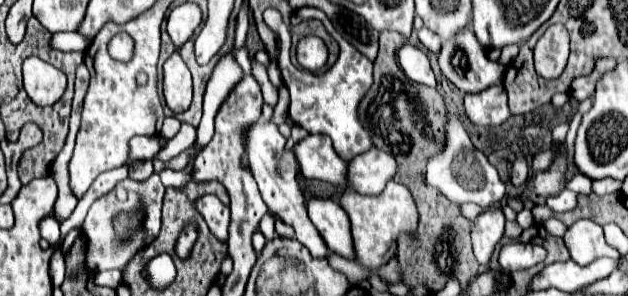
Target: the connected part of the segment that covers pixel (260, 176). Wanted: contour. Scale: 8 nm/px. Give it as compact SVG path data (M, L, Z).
M258 121L258 123L250 125L244 131L246 155L250 159L250 169L252 169L252 175L254 175L256 183L258 183L258 187L260 187L260 193L262 193L264 203L286 225L294 227L296 239L304 247L308 247L308 251L314 257L326 257L326 253L328 253L326 243L324 243L324 239L320 237L320 233L316 231L316 227L312 225L312 221L306 215L306 205L304 205L306 199L304 199L304 195L302 195L302 191L298 187L298 181L296 181L298 163L296 163L292 151L284 151L284 145L286 145L286 139L278 133L278 127L274 123L262 123L262 121Z

